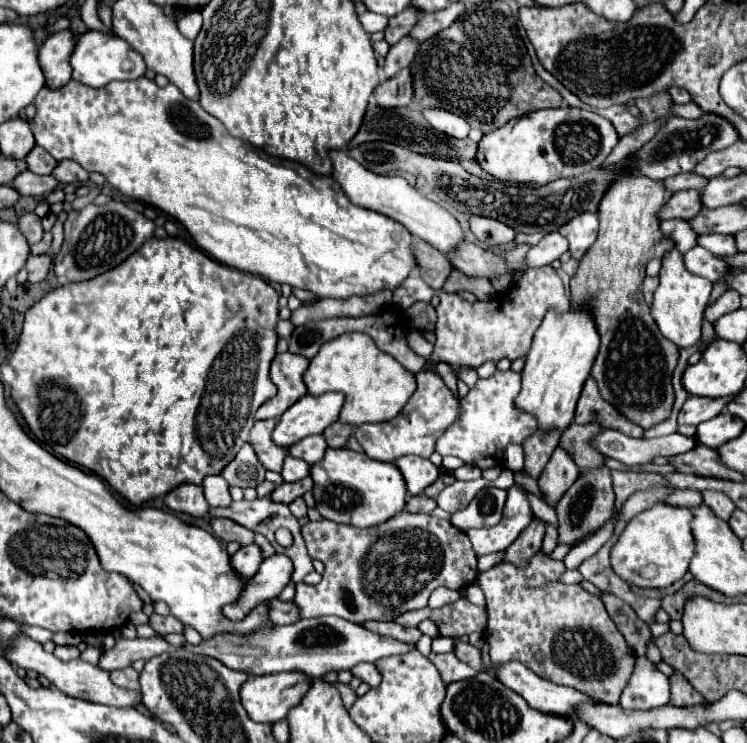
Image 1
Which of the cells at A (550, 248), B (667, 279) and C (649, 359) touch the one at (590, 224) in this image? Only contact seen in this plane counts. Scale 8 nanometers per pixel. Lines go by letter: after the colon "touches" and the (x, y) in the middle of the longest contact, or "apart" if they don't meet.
A: touches (564, 238)
B: apart
C: touches (596, 237)

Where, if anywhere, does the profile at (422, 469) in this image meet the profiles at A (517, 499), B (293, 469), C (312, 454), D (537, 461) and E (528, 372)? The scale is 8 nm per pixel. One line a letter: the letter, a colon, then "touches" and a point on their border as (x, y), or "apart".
A: apart
B: apart
C: apart
D: apart
E: apart

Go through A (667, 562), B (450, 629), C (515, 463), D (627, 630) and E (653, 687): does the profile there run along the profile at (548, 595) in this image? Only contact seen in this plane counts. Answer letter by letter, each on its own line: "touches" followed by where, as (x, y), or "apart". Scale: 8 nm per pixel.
A: apart
B: touches (487, 617)
C: apart
D: touches (617, 628)
E: touches (628, 681)

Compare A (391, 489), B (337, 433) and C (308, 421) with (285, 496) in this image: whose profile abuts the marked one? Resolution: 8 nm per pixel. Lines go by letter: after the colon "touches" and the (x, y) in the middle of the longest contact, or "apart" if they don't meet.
A: touches (312, 481)
B: apart
C: apart

